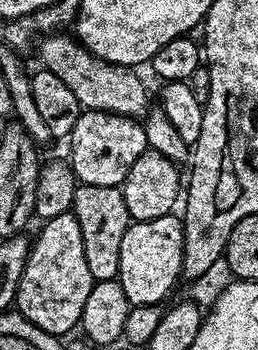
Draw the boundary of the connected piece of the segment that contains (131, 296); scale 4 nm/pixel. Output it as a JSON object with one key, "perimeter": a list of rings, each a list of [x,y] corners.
{"perimeter":[[[175,213],[145,222],[133,221],[126,236],[122,236],[120,277],[118,279],[126,300],[132,306],[155,306],[163,303],[172,285],[181,281],[184,255],[184,223]]]}

